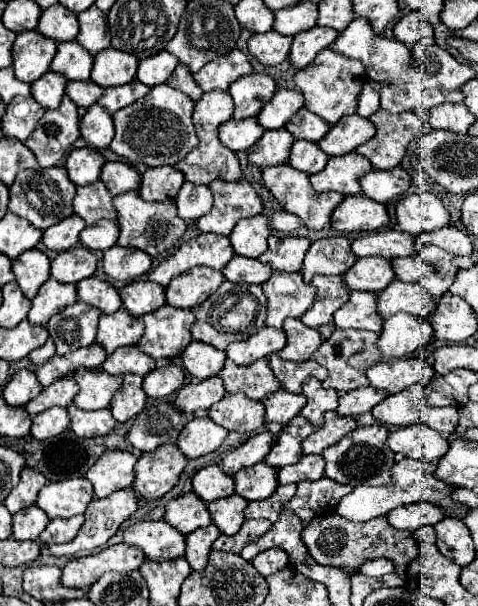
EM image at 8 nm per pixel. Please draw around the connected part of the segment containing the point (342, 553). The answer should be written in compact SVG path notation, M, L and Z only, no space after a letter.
M338 513L320 515L320 517L314 517L306 525L306 529L302 531L302 539L304 539L304 545L308 547L310 555L322 565L336 565L346 571L358 571L366 559L386 557L386 559L394 561L396 571L405 580L408 579L406 569L408 569L410 561L418 555L418 543L412 537L412 533L394 529L392 525L388 525L386 517L376 517L376 519L370 519L364 523L354 523L354 521L340 517Z

